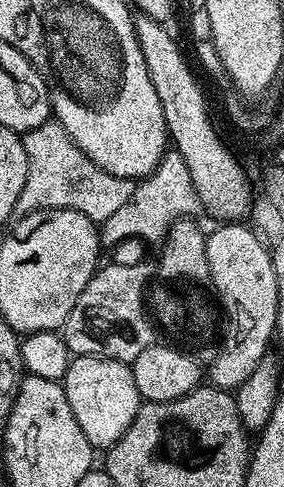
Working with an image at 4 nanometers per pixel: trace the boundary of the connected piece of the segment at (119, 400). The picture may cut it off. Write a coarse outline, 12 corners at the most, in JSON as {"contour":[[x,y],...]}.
{"contour":[[74,356],[64,387],[98,450],[140,407],[133,367]]}

